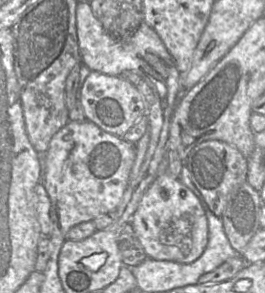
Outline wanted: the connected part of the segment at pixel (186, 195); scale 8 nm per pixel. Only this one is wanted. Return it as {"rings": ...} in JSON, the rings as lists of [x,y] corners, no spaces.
{"rings":[[[169,173],[156,176],[144,192],[130,223],[151,259],[192,263],[203,254],[208,243],[208,221],[199,199],[179,178]]]}

